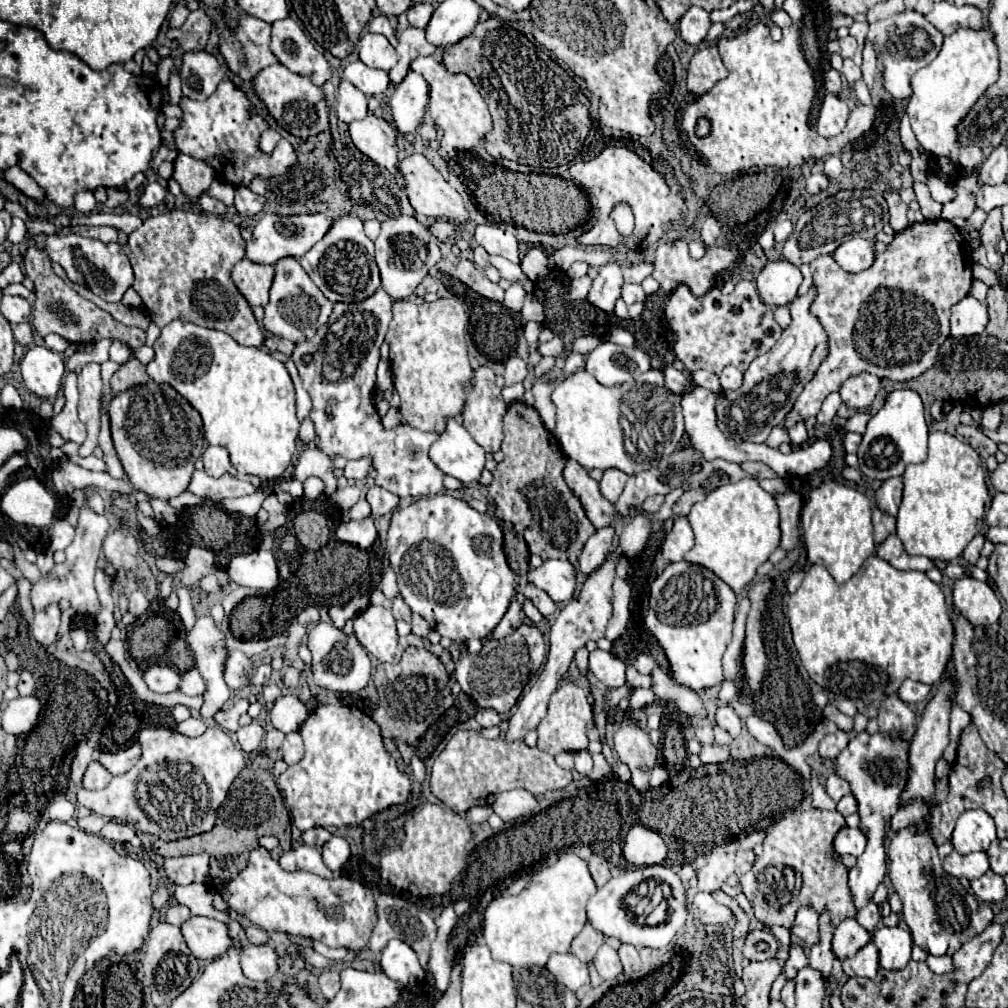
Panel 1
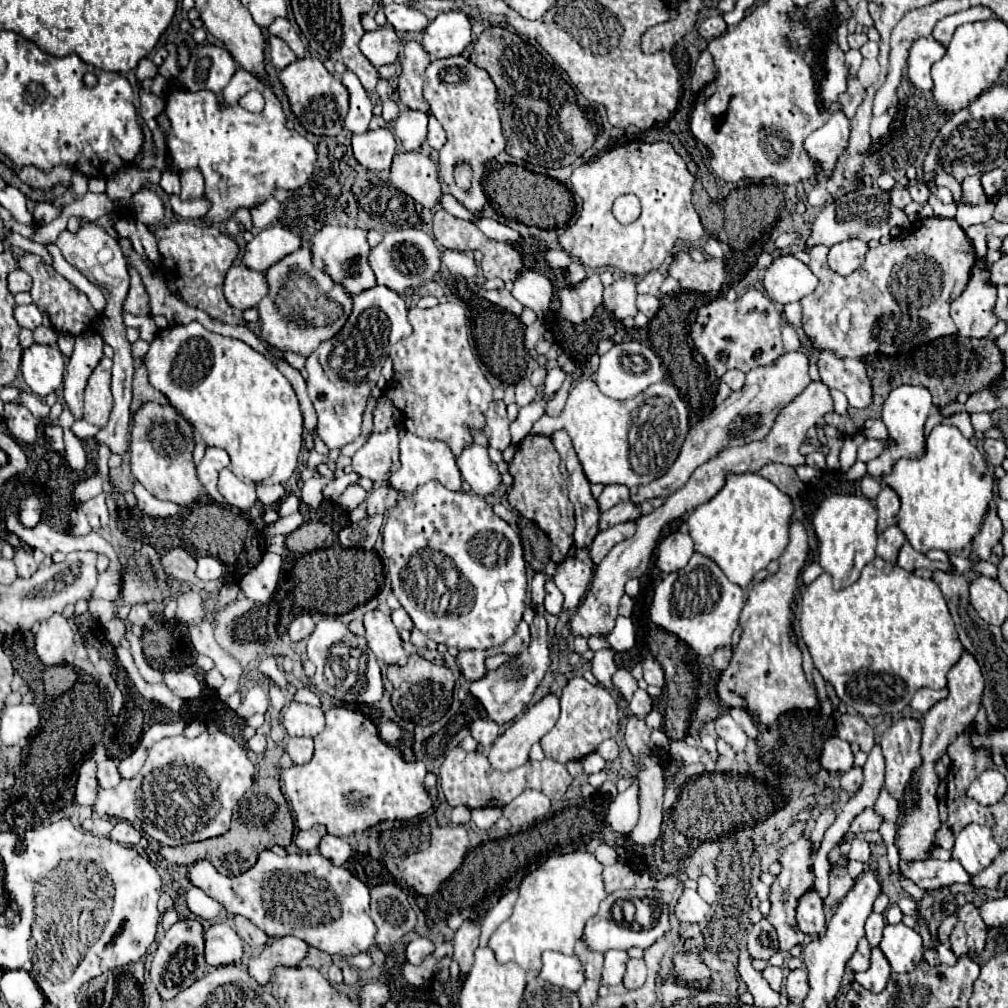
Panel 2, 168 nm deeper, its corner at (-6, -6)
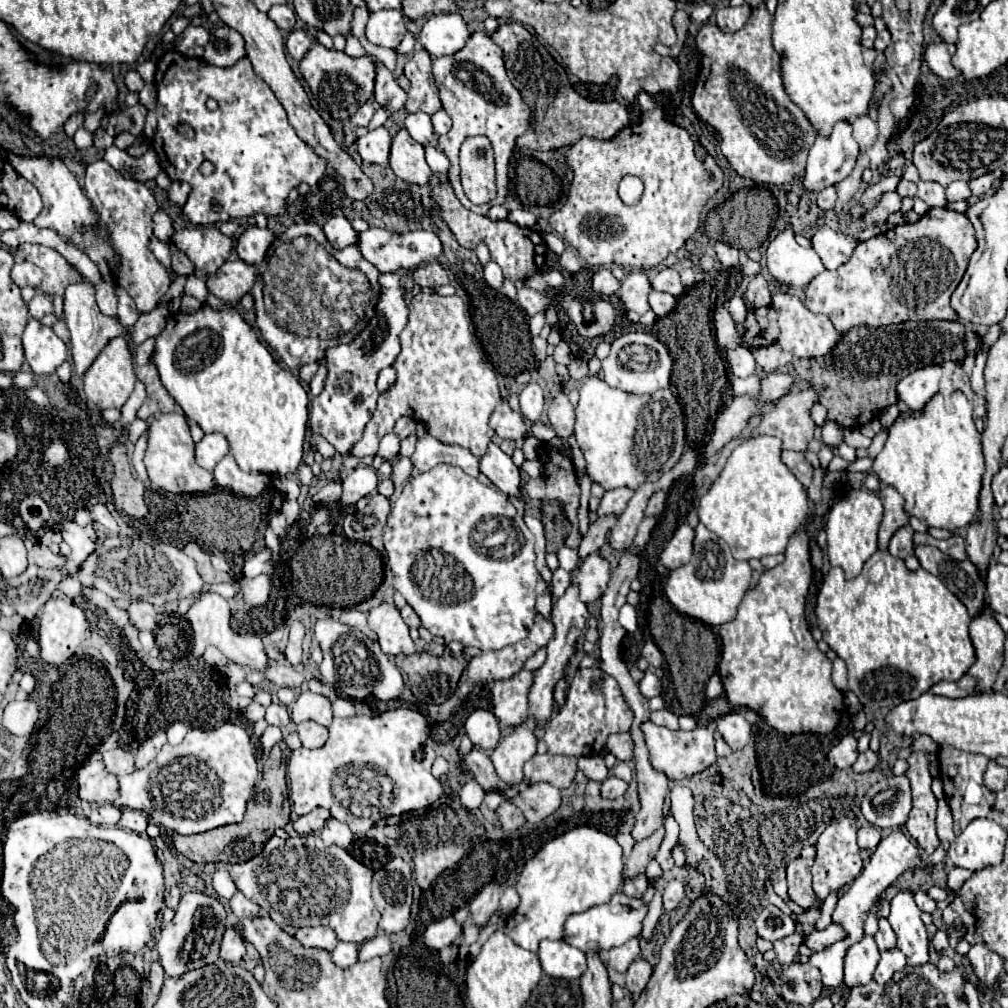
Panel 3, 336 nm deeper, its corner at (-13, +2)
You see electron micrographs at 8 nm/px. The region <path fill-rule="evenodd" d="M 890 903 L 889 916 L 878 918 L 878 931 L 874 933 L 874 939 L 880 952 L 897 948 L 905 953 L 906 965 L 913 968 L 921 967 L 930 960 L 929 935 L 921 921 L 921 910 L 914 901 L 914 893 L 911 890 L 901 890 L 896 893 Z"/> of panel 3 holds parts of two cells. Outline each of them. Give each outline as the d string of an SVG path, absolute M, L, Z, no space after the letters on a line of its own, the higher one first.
M901 890L896 894L886 917L896 936L896 948L905 953L906 965L921 967L930 960L930 939L926 925L921 921L921 910L911 890Z
M878 918L878 931L874 933L874 939L880 952L896 948L896 936L887 918Z

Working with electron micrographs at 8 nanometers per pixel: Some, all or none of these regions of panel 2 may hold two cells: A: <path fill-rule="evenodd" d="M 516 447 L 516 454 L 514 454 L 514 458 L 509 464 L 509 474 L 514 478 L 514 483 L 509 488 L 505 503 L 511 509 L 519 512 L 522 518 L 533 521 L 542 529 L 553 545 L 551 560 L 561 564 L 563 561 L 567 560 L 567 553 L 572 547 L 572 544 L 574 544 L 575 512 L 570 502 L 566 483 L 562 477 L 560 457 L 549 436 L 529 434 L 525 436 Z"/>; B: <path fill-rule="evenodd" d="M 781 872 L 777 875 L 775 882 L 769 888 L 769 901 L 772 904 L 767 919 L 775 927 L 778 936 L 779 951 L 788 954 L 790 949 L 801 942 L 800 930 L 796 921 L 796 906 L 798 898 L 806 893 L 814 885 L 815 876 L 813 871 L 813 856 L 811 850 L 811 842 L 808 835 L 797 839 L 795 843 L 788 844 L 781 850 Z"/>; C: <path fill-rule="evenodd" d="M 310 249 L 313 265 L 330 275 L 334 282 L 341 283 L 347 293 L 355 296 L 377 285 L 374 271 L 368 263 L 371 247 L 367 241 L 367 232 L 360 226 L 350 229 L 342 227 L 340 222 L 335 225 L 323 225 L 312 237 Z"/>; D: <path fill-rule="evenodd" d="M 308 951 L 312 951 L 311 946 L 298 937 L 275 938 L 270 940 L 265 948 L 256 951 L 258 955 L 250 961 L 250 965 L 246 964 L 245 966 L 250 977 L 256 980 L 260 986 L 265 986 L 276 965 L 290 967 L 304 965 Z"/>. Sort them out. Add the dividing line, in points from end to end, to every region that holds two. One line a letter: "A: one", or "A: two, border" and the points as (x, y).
A: one
B: one
C: one
D: one

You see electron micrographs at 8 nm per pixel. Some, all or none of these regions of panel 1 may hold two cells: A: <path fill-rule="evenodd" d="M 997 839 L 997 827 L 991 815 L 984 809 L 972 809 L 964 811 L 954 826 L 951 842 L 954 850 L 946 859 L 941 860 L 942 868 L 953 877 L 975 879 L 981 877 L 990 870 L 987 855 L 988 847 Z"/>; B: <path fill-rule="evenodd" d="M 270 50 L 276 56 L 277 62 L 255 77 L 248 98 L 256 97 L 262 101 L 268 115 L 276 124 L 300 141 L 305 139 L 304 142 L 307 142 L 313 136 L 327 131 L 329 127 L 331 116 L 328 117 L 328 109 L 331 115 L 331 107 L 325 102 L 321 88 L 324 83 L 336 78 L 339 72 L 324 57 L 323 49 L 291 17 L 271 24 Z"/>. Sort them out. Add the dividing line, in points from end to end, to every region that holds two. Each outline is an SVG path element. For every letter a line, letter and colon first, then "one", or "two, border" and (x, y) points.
A: two, border (954, 850), (962, 854), (977, 850), (986, 851)
B: two, border (277, 62), (293, 72), (308, 77), (320, 88)

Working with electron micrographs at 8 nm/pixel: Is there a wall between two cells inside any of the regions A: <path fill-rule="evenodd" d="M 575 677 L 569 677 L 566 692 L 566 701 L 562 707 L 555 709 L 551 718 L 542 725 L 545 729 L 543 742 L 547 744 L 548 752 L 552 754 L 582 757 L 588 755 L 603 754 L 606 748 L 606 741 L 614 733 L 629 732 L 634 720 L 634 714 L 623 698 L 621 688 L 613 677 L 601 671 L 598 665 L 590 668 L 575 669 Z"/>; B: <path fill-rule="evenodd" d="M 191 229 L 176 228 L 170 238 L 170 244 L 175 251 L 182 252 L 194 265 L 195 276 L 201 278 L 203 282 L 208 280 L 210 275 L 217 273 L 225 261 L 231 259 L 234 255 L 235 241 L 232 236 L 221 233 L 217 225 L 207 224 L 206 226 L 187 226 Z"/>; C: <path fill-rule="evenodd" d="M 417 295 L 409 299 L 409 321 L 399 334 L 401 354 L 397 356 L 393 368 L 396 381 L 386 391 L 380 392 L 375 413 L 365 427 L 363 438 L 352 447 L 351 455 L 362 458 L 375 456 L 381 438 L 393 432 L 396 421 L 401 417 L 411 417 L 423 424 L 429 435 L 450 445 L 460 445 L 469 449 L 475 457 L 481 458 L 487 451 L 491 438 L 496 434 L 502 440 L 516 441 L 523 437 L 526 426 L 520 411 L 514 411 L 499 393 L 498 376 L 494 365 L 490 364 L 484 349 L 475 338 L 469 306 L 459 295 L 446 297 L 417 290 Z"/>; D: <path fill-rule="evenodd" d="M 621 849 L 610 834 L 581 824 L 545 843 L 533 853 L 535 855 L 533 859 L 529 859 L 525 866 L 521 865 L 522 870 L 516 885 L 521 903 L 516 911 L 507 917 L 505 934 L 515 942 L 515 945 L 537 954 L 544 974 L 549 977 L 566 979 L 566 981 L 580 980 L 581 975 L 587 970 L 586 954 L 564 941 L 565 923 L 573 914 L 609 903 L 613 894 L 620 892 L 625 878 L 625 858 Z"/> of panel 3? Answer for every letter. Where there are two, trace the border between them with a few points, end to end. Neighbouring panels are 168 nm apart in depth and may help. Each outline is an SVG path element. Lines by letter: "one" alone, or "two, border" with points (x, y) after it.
A: one
B: one
C: two, border (501, 398), (492, 410), (488, 421), (488, 424), (495, 433)
D: two, border (563, 940), (546, 938), (538, 945), (537, 953)

